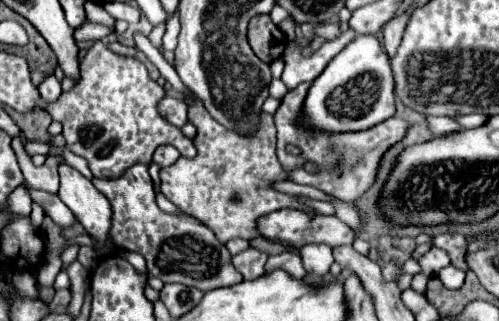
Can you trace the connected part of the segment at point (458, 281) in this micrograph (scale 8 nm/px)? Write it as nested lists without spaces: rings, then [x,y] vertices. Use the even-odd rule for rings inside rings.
[[[446,266],[438,272],[438,278],[446,284],[446,288],[460,288],[464,282],[464,270],[456,268],[456,266]]]

